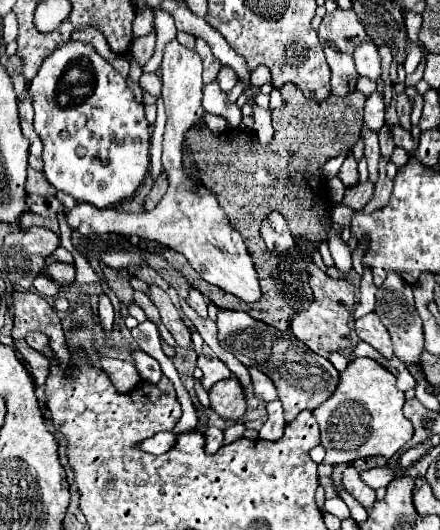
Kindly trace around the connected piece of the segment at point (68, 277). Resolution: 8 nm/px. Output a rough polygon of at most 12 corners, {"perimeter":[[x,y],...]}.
{"perimeter":[[52,262],[44,272],[58,284],[68,284],[76,276],[76,266]]}

